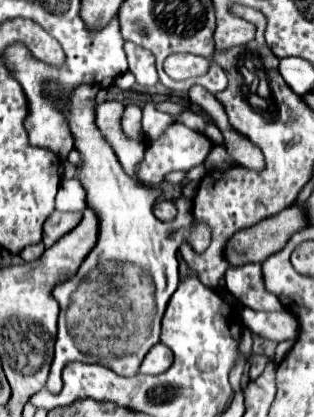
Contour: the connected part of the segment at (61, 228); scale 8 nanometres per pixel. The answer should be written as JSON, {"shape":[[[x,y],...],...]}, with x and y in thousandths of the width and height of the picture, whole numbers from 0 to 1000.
{"shape":[[[169,508],[137,537],[137,585],[156,595],[258,532],[258,508]]]}

